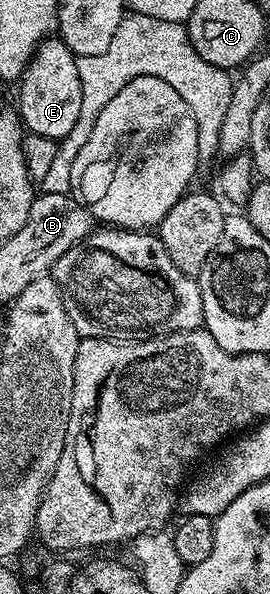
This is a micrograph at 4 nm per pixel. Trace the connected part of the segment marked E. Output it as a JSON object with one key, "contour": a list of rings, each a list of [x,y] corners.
{"contour":[[[57,37],[44,39],[18,83],[18,113],[25,129],[54,142],[64,139],[74,128],[82,103],[82,84],[78,59],[71,49]]]}

